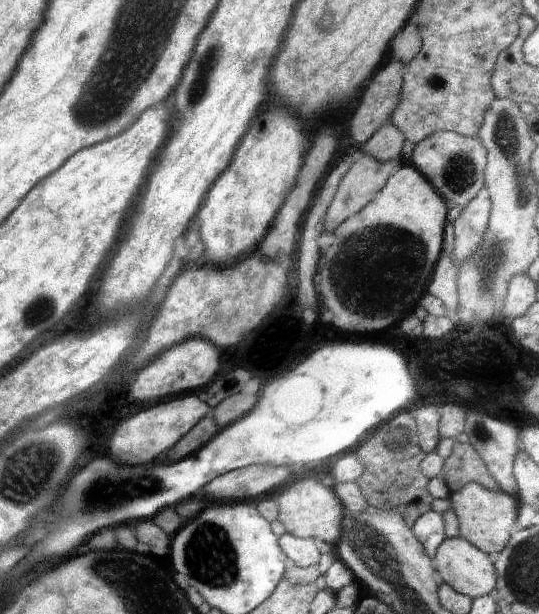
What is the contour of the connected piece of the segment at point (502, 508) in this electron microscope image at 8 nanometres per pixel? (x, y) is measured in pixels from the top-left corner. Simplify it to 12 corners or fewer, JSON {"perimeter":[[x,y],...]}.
{"perimeter":[[469,482],[449,495],[459,536],[486,554],[508,545],[513,495]]}

